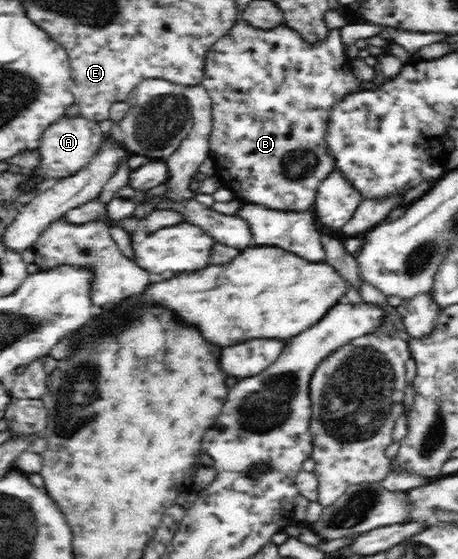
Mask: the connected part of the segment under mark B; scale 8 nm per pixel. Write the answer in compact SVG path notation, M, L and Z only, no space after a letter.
M240 19L226 37L218 40L207 57L207 72L202 85L208 91L212 99L212 116L214 125L210 136L211 162L213 163L215 177L222 182L222 187L235 193L241 202L246 204L258 204L267 210L276 212L304 213L312 209L316 189L332 172L333 162L324 147L324 133L328 122L328 113L331 106L336 104L344 94L361 89L349 64L349 59L342 51L340 32L337 29L329 29L328 35L320 41L308 41L301 33L286 25L275 27L271 30L256 29L248 22Z

